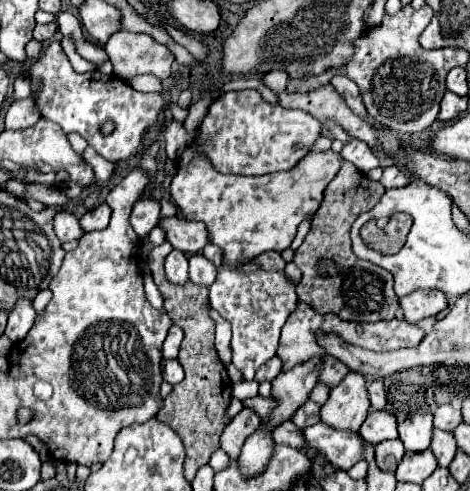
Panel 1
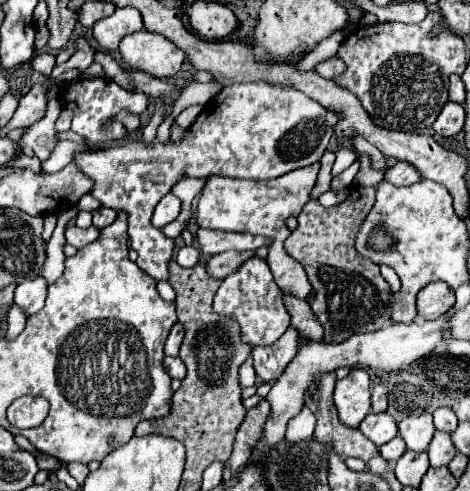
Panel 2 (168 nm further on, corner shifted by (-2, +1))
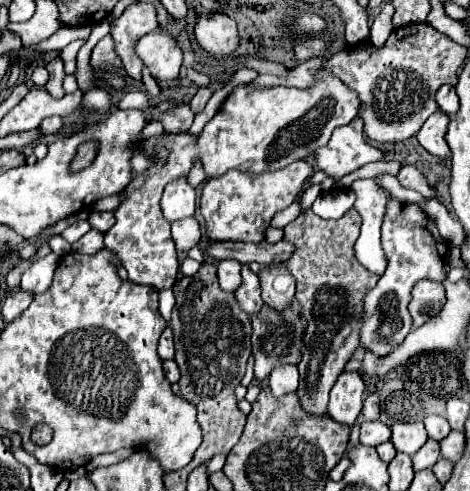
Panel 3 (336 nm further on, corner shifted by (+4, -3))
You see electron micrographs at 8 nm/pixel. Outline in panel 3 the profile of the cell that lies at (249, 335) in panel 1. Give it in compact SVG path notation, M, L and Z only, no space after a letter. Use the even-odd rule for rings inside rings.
M247 264L243 266L243 284L241 284L241 288L235 292L235 296L237 296L239 304L241 304L241 308L243 308L249 316L253 316L255 312L259 312L261 306L263 306L261 288L259 288L259 278L257 278L255 272L249 270Z

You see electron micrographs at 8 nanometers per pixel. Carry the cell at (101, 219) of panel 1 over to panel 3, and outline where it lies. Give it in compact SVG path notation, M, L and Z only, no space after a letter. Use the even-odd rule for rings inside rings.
M93 210L89 214L89 224L99 232L107 232L115 224L115 216L113 216L113 212L95 212Z

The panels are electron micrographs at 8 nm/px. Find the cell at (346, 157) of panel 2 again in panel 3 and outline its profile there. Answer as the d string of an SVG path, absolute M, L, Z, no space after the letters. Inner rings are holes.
M320 183L314 184L301 195L301 213L311 208L314 201L322 193Z

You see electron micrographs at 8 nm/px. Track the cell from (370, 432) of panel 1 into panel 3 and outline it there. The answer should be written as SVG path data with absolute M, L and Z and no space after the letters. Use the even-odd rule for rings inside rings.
M379 420L363 422L361 436L359 436L359 442L363 446L379 446L379 444L387 442L389 438L391 438L391 430L383 422L379 422Z

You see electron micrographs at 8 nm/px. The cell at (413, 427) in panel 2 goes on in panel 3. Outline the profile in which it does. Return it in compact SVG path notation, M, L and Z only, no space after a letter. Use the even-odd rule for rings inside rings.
M397 422L391 426L391 442L397 448L397 452L409 454L413 456L425 442L427 442L427 430L423 426L423 422Z

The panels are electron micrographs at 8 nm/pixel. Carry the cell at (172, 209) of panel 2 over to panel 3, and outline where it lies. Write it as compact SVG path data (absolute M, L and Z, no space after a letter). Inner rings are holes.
M187 176L185 180L173 180L165 186L161 210L169 222L189 218L195 214L195 188L187 182Z

